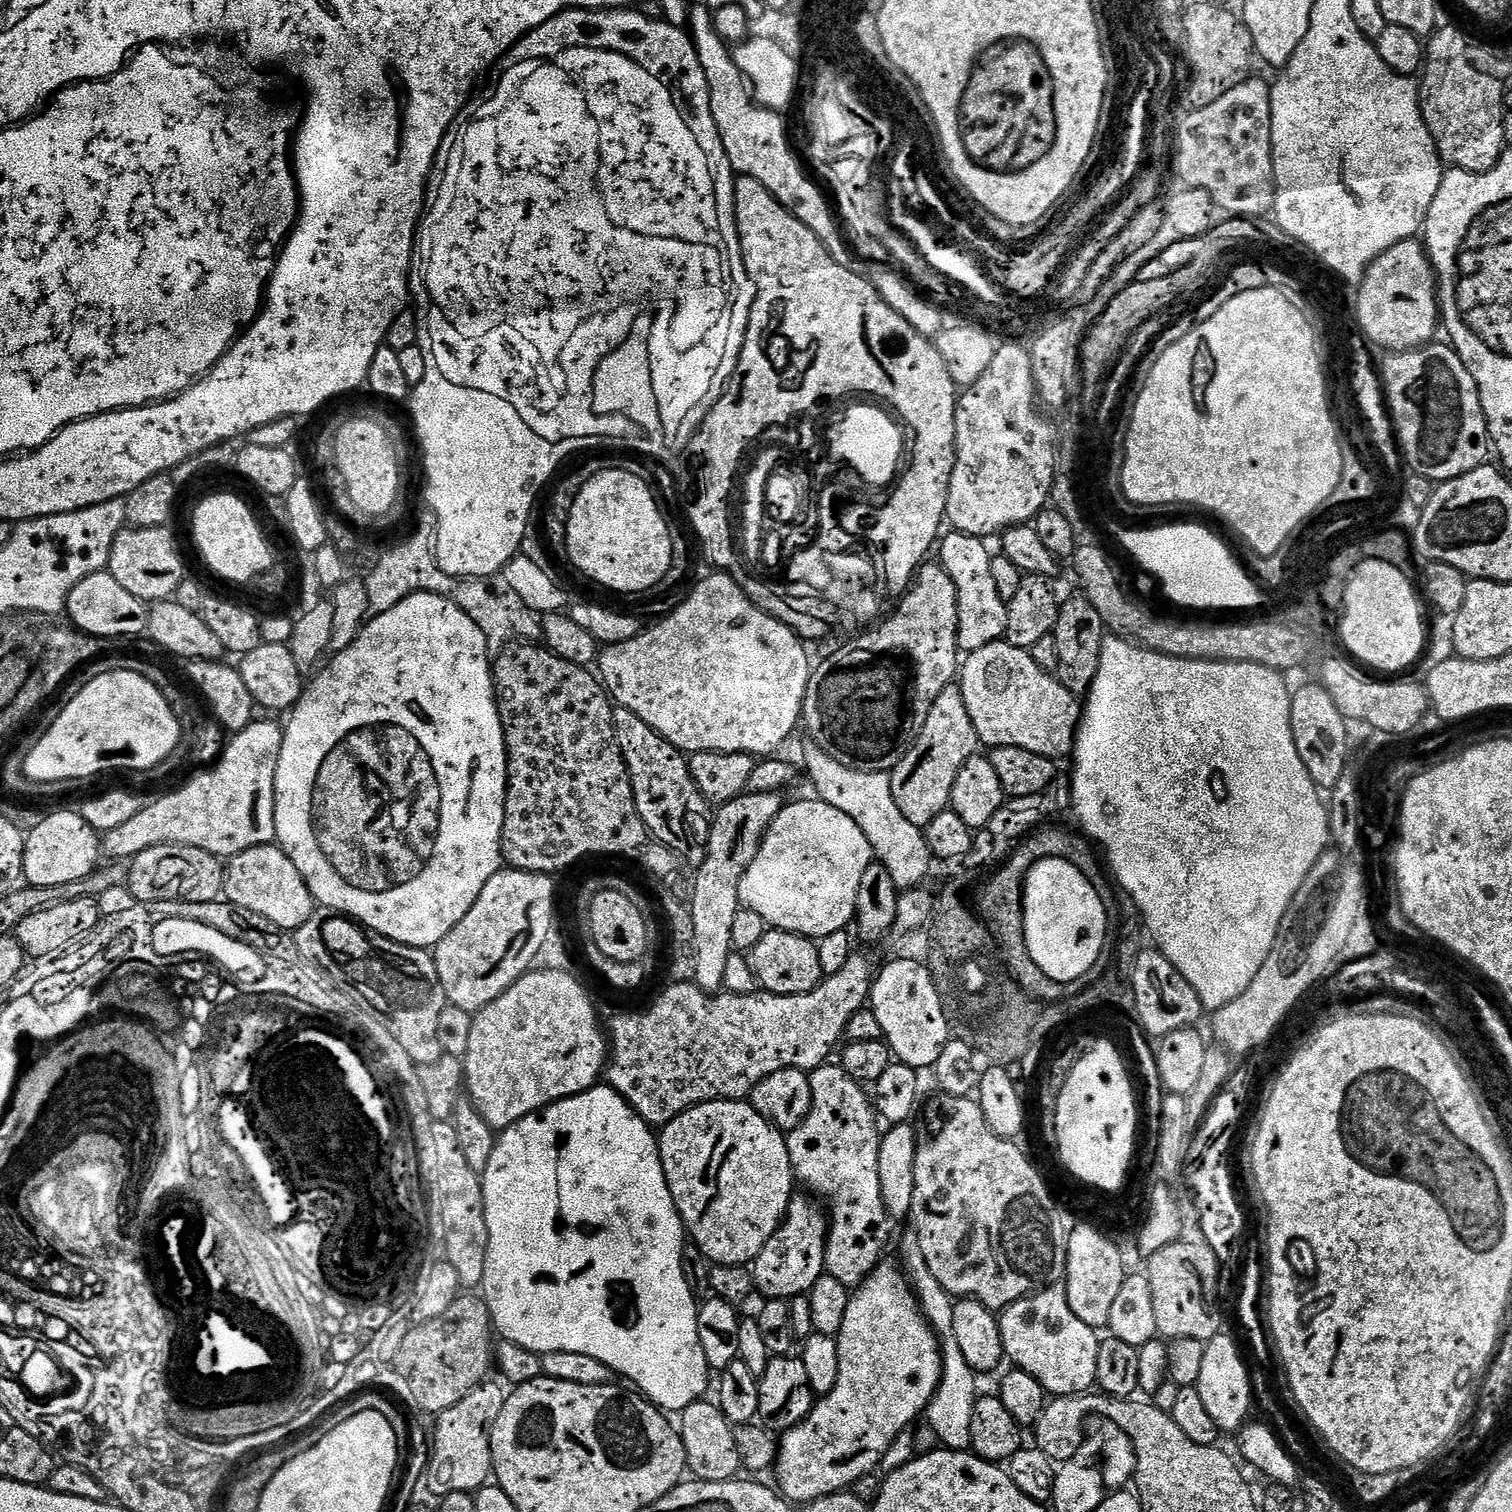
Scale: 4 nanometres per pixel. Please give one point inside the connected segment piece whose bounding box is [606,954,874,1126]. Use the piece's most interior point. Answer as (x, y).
(689, 1047)

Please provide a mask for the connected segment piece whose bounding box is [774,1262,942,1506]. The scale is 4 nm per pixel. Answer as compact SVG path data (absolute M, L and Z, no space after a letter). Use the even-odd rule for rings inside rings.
M878 1263L849 1295L842 1326L835 1337L838 1370L832 1389L813 1403L810 1414L801 1424L783 1433L778 1440L775 1483L784 1499L796 1506L851 1489L858 1478L873 1475L888 1447L919 1416L921 1419L927 1413L928 1404L940 1385L941 1341L924 1319L905 1273L892 1264Z

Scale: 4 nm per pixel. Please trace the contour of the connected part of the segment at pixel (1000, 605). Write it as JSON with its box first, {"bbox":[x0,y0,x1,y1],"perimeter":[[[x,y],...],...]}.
{"bbox":[938,530,1008,654],"perimeter":[[[955,530],[949,531],[949,533],[948,537],[945,535],[939,541],[938,552],[940,548],[940,556],[938,556],[938,563],[944,567],[946,574],[950,574],[950,578],[954,582],[954,590],[958,598],[956,642],[959,651],[967,654],[974,650],[982,650],[982,646],[990,646],[995,640],[1003,637],[1008,605],[1002,598],[998,598],[998,590],[994,587],[994,574],[992,573],[993,553],[988,552],[987,546],[984,545],[987,543],[979,536],[962,534]]]}

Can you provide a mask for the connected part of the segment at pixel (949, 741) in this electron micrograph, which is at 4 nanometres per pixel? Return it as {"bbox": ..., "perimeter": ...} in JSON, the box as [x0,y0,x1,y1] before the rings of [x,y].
{"bbox":[890,686,977,830],"perimeter":[[[949,686],[938,694],[930,706],[930,714],[926,714],[926,726],[922,726],[920,737],[890,773],[894,802],[898,802],[902,818],[924,830],[930,822],[934,822],[934,818],[938,818],[938,814],[949,811],[954,782],[964,763],[977,752],[976,731],[970,722],[970,714],[966,714],[962,694],[959,687]]]}

